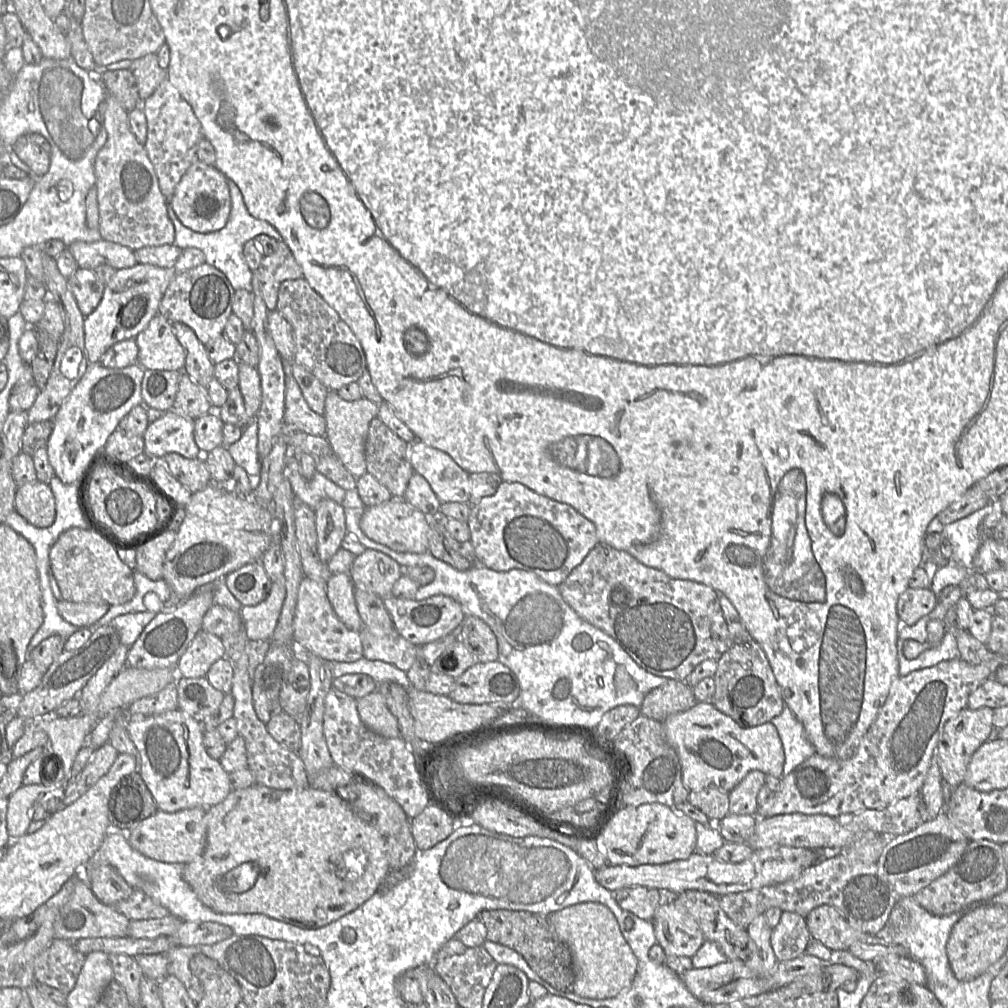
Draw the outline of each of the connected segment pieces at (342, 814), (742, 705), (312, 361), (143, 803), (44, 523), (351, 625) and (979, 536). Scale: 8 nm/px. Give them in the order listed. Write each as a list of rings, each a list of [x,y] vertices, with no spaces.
[[[255,783],[248,788],[231,790],[224,801],[206,810],[206,847],[198,858],[185,866],[183,879],[199,900],[217,913],[264,914],[305,930],[313,930],[325,927],[359,908],[382,889],[389,873],[386,838],[360,820],[342,799],[310,786],[302,789],[277,790]]]
[[[754,640],[733,644],[717,660],[713,679],[715,692],[711,700],[712,705],[741,727],[754,727],[770,722],[785,706],[768,659]]]
[[[303,277],[281,283],[276,309],[293,330],[294,364],[311,372],[330,391],[338,391],[341,387],[358,381],[367,368],[360,342],[338,313]]]
[[[135,771],[124,776],[113,788],[108,800],[108,809],[111,830],[126,833],[143,820],[155,814],[158,811],[158,806],[141,774]]]
[[[34,481],[18,486],[14,510],[37,528],[47,528],[56,516],[55,498],[48,484]]]
[[[332,574],[325,587],[328,600],[338,618],[348,629],[360,631],[363,626],[356,606],[355,587],[349,575]]]
[[[991,503],[948,525],[943,525],[938,516],[934,517],[928,524],[926,533],[942,532],[943,539],[952,545],[952,557],[945,559],[940,554],[939,548],[936,552],[926,548],[925,560],[932,556],[933,562],[939,567],[946,565],[948,560],[952,560],[971,572],[974,568],[975,554],[984,539],[982,522],[990,511]]]

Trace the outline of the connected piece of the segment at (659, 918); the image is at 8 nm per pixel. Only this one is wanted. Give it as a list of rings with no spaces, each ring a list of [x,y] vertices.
[[[666,896],[657,908],[652,922],[657,944],[664,949],[666,956],[683,956],[691,959],[706,941],[694,918],[683,909],[679,909],[672,901],[672,896]]]

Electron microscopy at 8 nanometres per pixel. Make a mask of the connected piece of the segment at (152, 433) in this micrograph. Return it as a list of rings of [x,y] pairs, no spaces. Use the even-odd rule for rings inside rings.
[[[171,409],[149,423],[142,436],[144,453],[152,458],[163,458],[169,453],[194,459],[202,458],[194,440],[194,420]]]

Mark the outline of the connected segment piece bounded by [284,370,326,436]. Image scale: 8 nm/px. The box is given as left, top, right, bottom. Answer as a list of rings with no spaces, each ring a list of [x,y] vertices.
[[[286,370],[285,377],[284,425],[314,436],[326,435],[324,415],[317,414],[308,406],[290,370]]]

